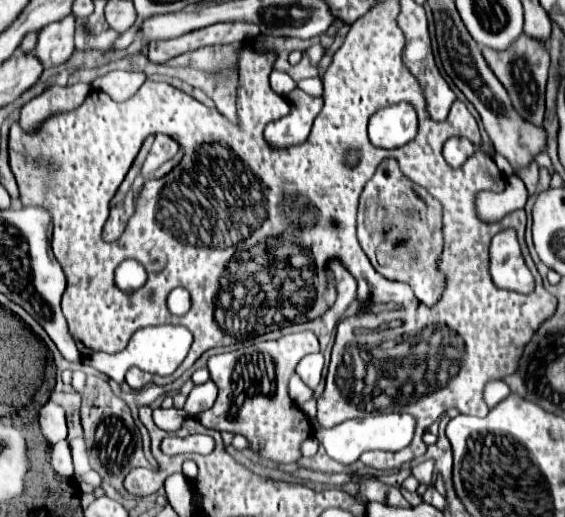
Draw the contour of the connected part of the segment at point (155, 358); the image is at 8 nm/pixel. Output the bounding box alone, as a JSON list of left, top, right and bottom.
[87,325,193,383]

